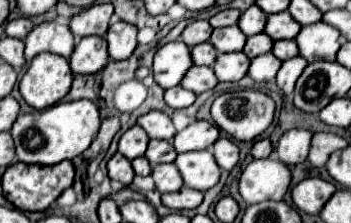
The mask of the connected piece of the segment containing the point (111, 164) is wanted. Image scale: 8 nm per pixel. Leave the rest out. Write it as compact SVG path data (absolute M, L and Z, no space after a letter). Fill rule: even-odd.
M115 153L109 161L107 161L107 169L109 169L109 177L113 181L121 181L123 185L129 185L133 181L133 167L131 163L121 155L121 153Z

